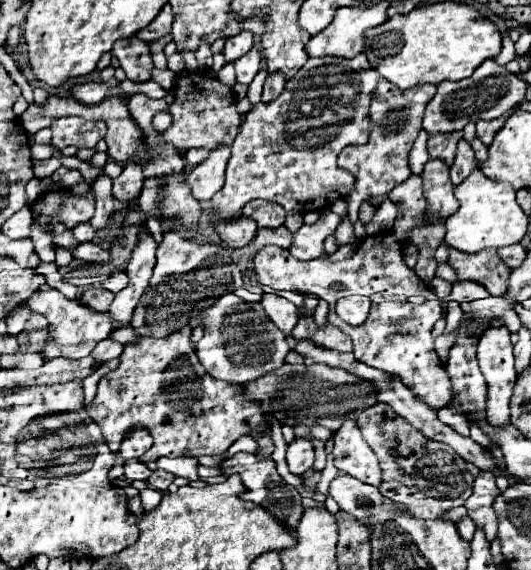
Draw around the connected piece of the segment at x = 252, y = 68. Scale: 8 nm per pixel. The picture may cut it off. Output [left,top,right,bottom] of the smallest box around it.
[235,48,261,84]

